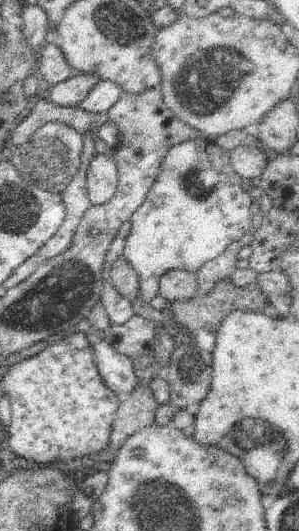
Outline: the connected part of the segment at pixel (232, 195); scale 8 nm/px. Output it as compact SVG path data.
M199 137L195 140L184 140L169 149L153 187L130 219L132 226L126 237L123 256L138 275L137 297L147 302L159 295L160 279L164 273L176 269L197 272L205 263L221 255L233 242L243 239L256 219L256 207L253 198L249 196L250 191L242 188L242 175L229 165L221 167L219 171L212 168L201 171L201 161L205 159L221 161L221 148L214 140Z

